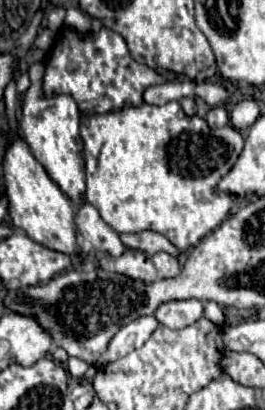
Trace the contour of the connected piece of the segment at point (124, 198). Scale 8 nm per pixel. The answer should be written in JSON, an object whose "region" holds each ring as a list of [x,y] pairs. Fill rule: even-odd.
{"region":[[[171,101],[167,102],[165,106],[141,104],[141,106],[125,106],[125,108],[121,108],[121,110],[111,110],[111,112],[107,112],[107,114],[91,114],[91,116],[89,116],[89,114],[83,114],[83,116],[81,116],[81,134],[83,134],[81,138],[83,138],[85,174],[87,174],[87,180],[85,180],[85,184],[87,184],[87,192],[85,192],[87,202],[93,204],[93,206],[99,210],[101,218],[103,218],[115,232],[119,232],[119,234],[121,234],[121,232],[153,230],[153,232],[163,234],[163,236],[165,236],[173,246],[177,246],[179,250],[187,250],[187,248],[195,246],[195,244],[197,244],[205,234],[209,234],[213,228],[217,228],[217,226],[225,220],[225,216],[231,212],[231,208],[235,206],[235,200],[237,200],[237,198],[227,196],[227,194],[217,194],[217,192],[215,192],[217,182],[231,170],[233,162],[237,160],[237,154],[241,154],[243,138],[241,138],[239,130],[235,130],[233,126],[225,126],[225,128],[211,130],[211,138],[209,138],[209,126],[207,126],[207,122],[205,122],[203,118],[199,118],[199,116],[189,118],[189,116],[181,110],[179,102]],[[215,152],[219,152],[219,154],[223,156],[221,162],[213,160],[211,154],[215,154]]]}

